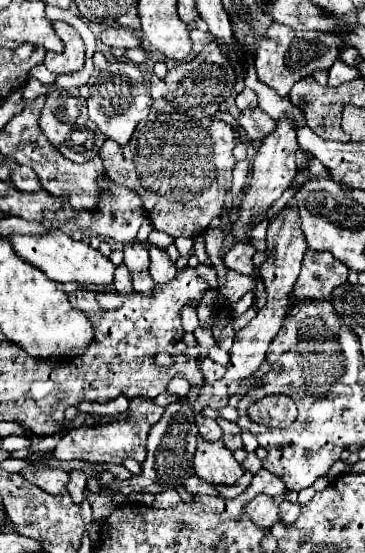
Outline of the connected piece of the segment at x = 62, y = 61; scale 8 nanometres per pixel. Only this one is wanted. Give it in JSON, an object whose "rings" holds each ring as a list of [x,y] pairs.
{"rings":[[[53,22],[53,28],[57,32],[57,36],[63,40],[65,50],[61,54],[47,52],[43,64],[53,74],[79,72],[83,68],[83,64],[85,64],[85,44],[83,44],[79,32],[73,26],[65,24],[65,22]]]}

